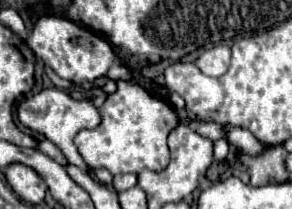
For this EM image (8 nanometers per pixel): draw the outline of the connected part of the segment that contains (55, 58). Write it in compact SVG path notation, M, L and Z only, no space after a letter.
M41 17L35 23L35 27L33 27L33 31L31 31L31 35L27 37L25 43L59 77L73 81L73 83L95 81L95 79L103 77L115 61L115 53L103 37L91 33L89 29L77 25L69 19L61 19L61 17Z

